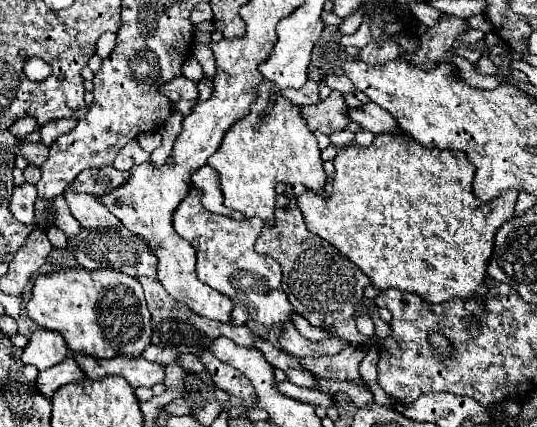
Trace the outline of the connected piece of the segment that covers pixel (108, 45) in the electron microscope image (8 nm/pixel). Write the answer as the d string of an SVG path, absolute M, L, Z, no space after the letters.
M103 34L97 40L97 56L99 58L107 58L113 48L115 48L115 34Z

